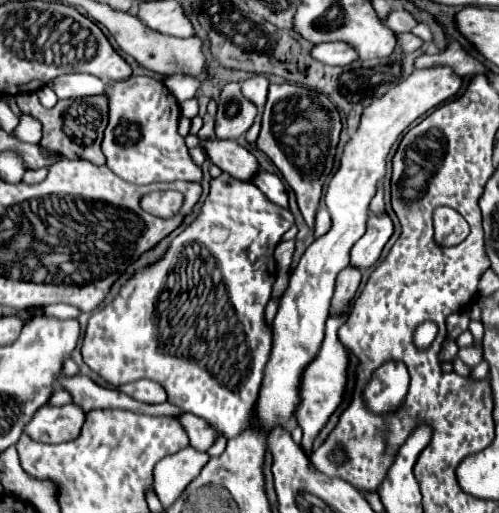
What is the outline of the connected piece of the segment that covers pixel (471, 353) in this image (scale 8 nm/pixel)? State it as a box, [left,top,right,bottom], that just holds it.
[459,341,483,367]

